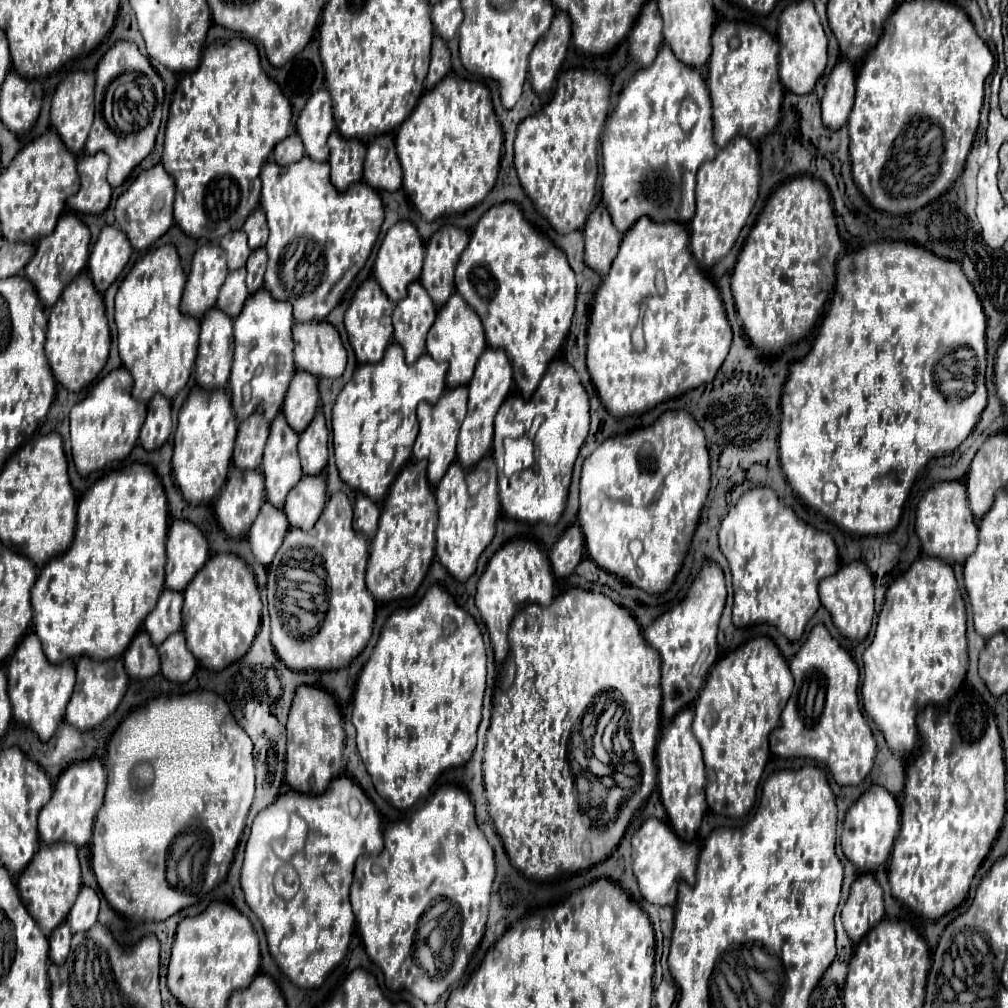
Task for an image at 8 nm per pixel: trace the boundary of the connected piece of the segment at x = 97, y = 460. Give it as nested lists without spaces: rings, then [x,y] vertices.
[[[118,367],[110,371],[102,381],[98,381],[88,397],[72,407],[72,459],[82,477],[110,465],[112,461],[122,461],[136,445],[140,427],[146,419],[146,403],[132,397],[132,383],[132,373],[126,367]]]

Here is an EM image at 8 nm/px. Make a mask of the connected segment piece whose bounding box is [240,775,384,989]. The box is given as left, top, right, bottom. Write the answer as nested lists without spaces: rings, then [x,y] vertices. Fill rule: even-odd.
[[[348,775],[334,777],[320,795],[288,791],[254,819],[242,865],[242,891],[248,907],[266,931],[270,955],[282,973],[298,987],[320,987],[326,975],[344,959],[355,929],[355,916],[348,899],[354,863],[360,855],[380,853],[382,845],[380,815],[362,787]],[[350,799],[360,801],[360,813],[356,817],[348,811]],[[294,813],[308,823],[306,845],[284,861],[274,853],[272,841],[284,835],[288,819]],[[282,865],[292,865],[300,877],[300,889],[290,901],[282,899],[272,885]]]

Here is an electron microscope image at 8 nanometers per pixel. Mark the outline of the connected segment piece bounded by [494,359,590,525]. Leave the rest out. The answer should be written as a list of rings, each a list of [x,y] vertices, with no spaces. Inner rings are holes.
[[[554,359],[548,367],[538,389],[526,401],[522,395],[508,395],[502,403],[502,409],[496,415],[494,425],[494,461],[498,465],[498,495],[506,515],[520,521],[544,521],[554,525],[566,505],[570,475],[578,451],[588,435],[590,425],[590,407],[586,389],[580,383],[574,367],[564,359]],[[536,415],[544,415],[544,425],[536,433],[536,465],[532,471],[524,471],[512,477],[504,477],[502,473],[502,439],[514,433],[526,433]]]

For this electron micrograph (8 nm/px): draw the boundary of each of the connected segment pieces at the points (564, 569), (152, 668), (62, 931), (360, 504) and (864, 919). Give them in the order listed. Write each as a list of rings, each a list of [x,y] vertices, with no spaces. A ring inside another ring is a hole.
[[[572,525],[552,547],[550,563],[558,577],[568,577],[584,555],[584,535],[578,525]]]
[[[146,631],[136,633],[130,649],[124,653],[124,665],[134,679],[148,679],[158,673],[158,649]]]
[[[68,921],[58,925],[58,929],[54,929],[54,933],[50,935],[50,959],[56,965],[62,965],[66,961],[70,951],[70,939],[72,939],[72,931]]]
[[[356,493],[354,501],[354,529],[362,531],[368,539],[374,537],[378,529],[378,517],[380,517],[380,507],[378,503],[370,501],[364,493]]]
[[[862,873],[850,887],[842,909],[842,923],[854,943],[858,943],[884,917],[882,887],[872,873]]]

